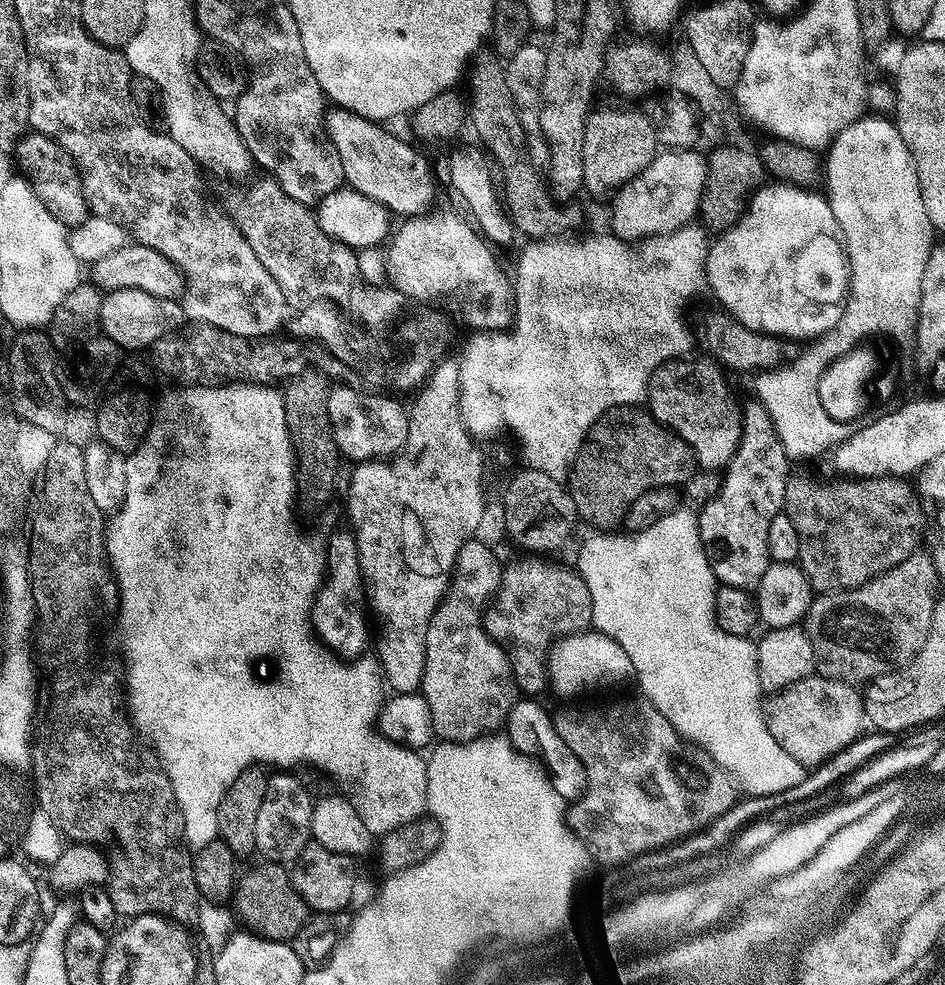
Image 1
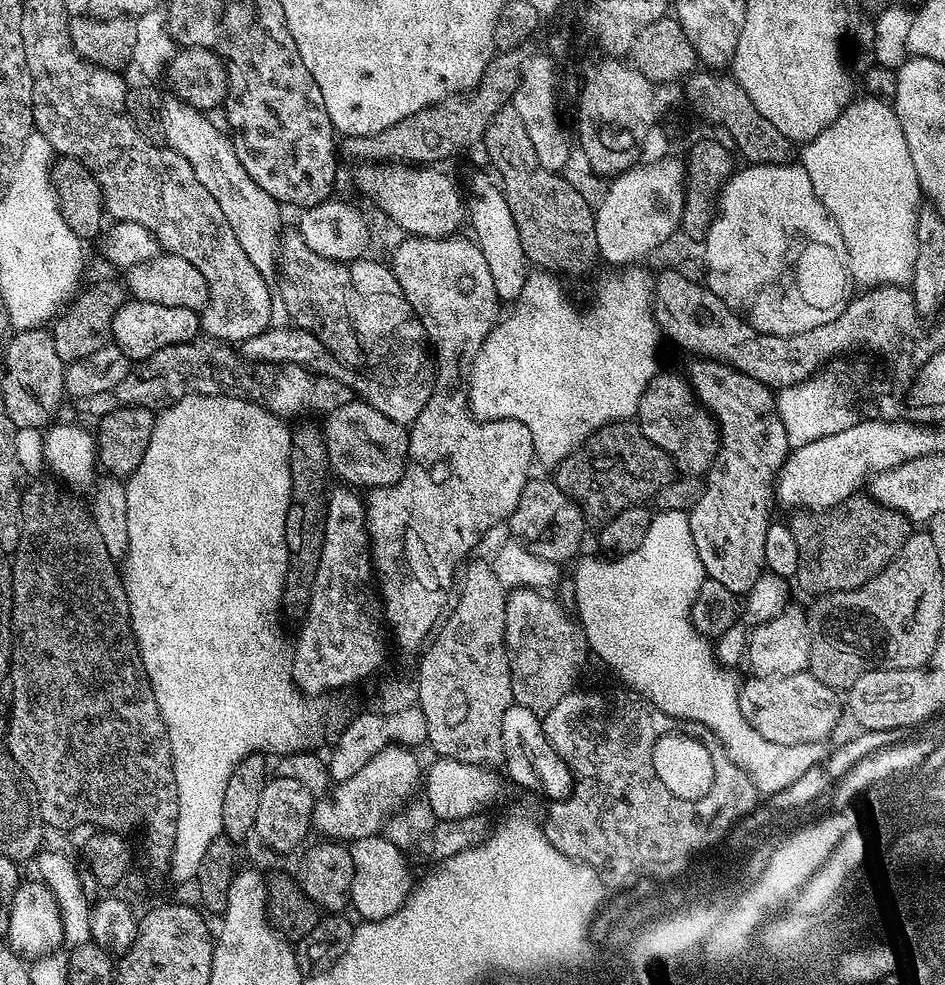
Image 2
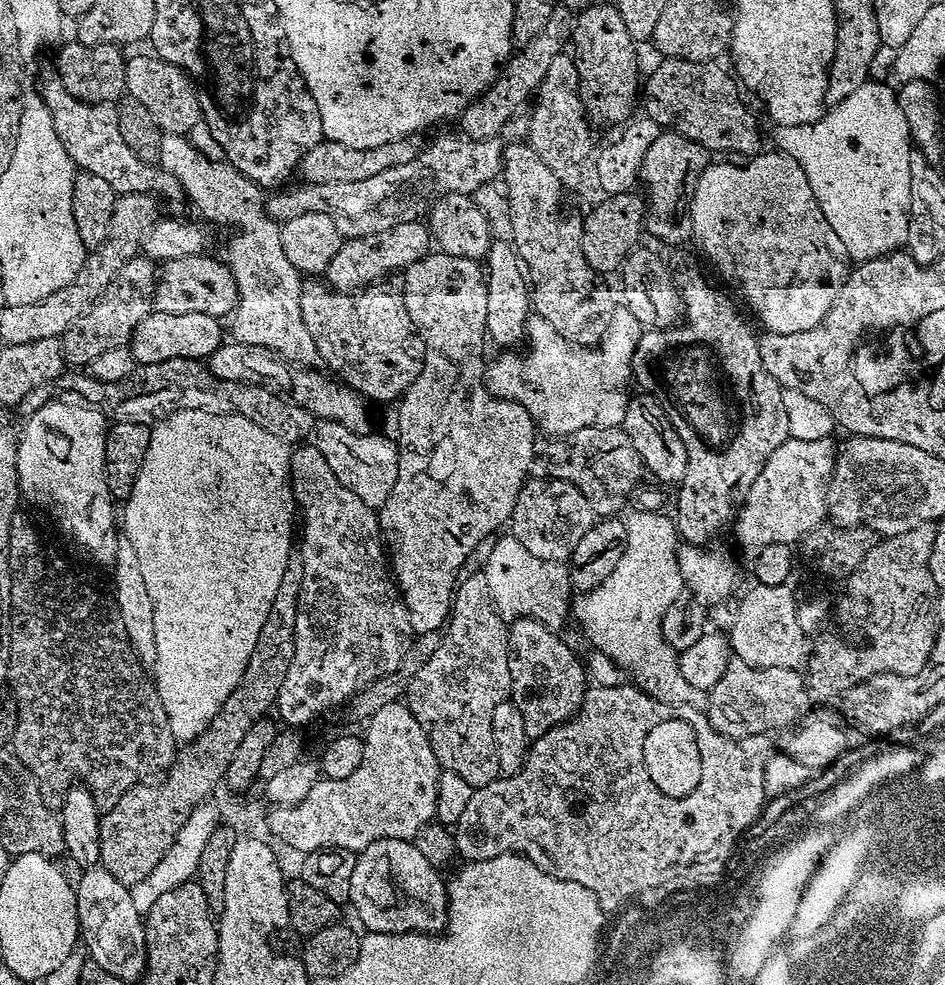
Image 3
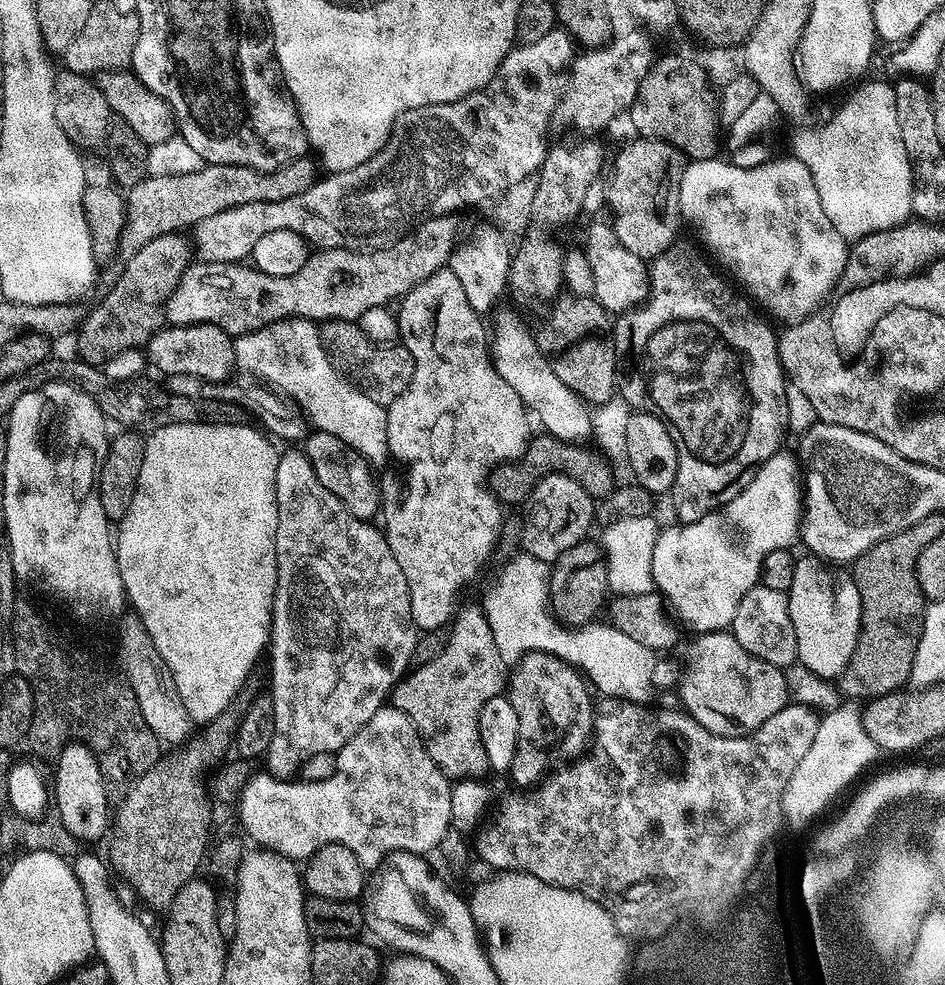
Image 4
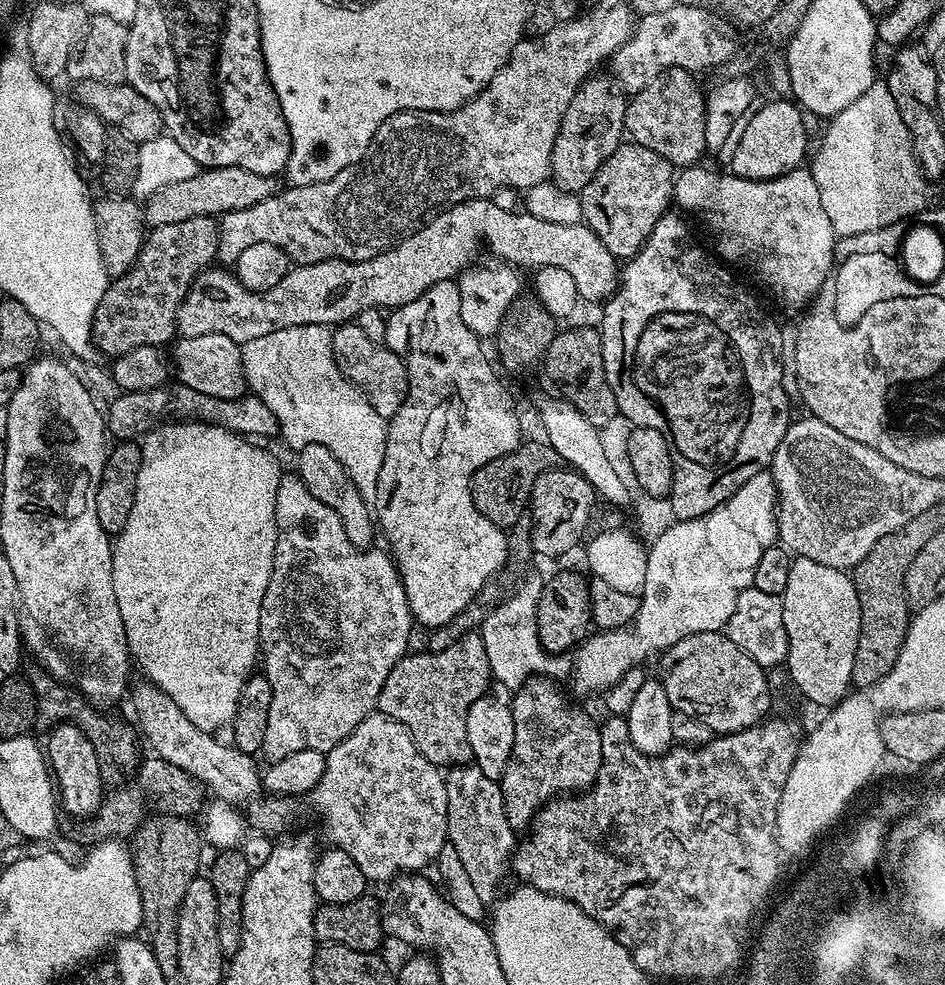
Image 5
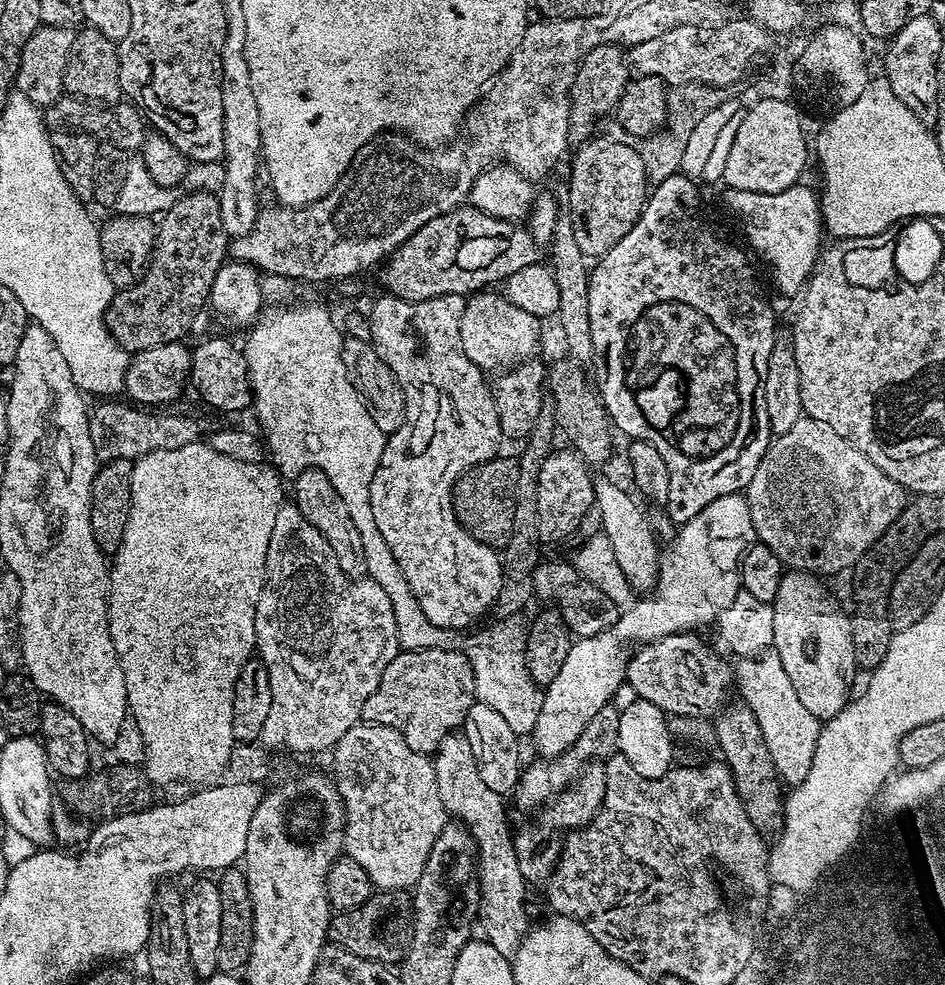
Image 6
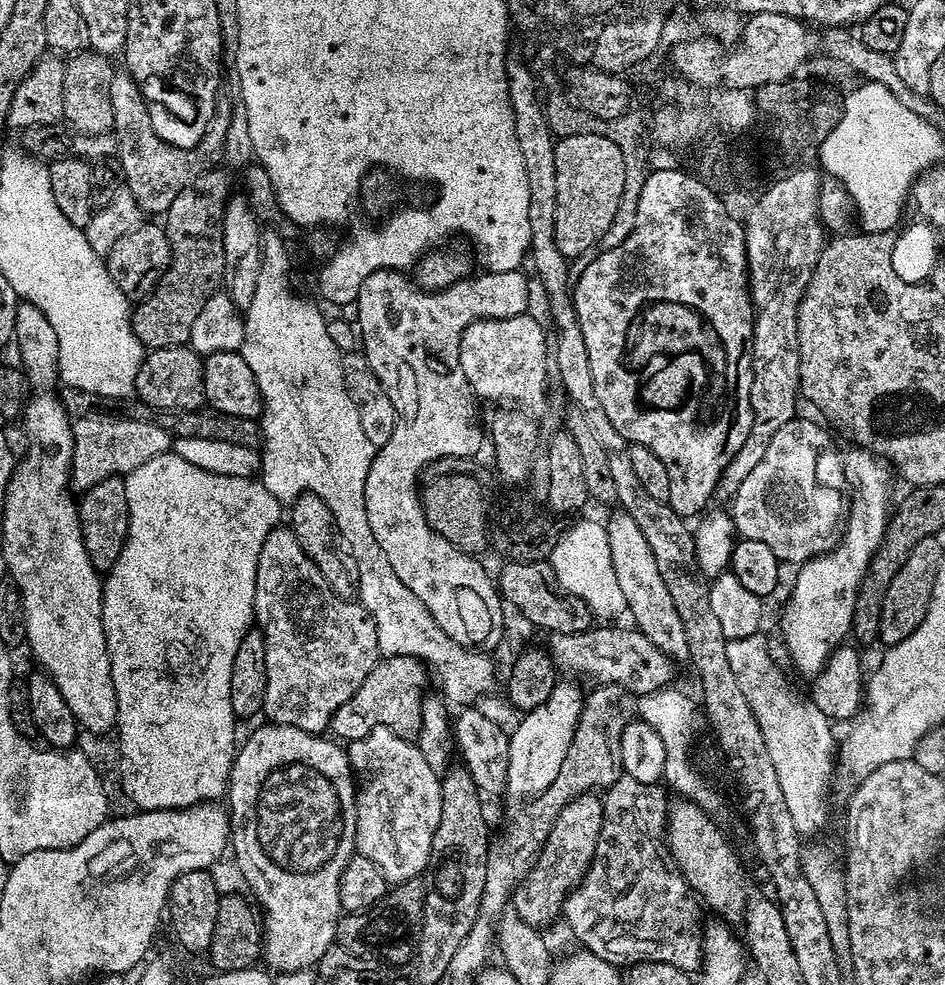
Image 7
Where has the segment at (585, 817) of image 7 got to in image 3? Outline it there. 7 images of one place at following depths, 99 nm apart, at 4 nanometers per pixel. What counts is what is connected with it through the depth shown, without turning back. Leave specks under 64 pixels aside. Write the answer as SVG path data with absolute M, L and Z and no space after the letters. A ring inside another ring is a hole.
M522 616L508 624L508 661L510 662L510 682L512 690L510 702L522 714L522 732L526 737L538 737L546 734L554 726L566 722L580 708L584 693L590 680L586 675L586 664L572 653L572 648L564 640L556 637L557 633L540 620Z

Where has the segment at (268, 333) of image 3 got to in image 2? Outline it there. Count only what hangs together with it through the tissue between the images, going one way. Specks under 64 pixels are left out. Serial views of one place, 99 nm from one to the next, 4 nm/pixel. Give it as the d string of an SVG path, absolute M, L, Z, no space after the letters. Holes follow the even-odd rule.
M179 98L163 101L158 112L158 124L164 128L163 143L177 151L190 162L194 168L195 177L202 182L210 192L230 230L238 240L239 246L246 252L246 257L257 267L265 277L271 277L278 268L278 239L280 236L281 205L276 203L250 174L246 174L246 166L238 162L238 154L234 154L231 139L223 131L219 132L205 113L199 108L192 108Z

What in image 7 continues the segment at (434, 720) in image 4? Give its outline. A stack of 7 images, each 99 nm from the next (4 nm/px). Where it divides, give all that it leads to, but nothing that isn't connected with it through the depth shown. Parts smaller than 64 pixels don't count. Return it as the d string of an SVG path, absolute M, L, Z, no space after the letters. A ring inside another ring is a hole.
M412 656L383 657L374 666L374 670L370 670L366 682L332 716L331 735L341 741L351 742L358 738L366 738L366 734L370 734L376 728L385 728L394 734L398 734L403 740L415 741L420 735L420 717L423 713L426 699L424 687L428 684L428 676L430 680L429 669L422 660L415 660Z

